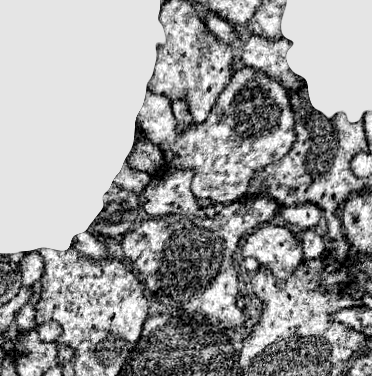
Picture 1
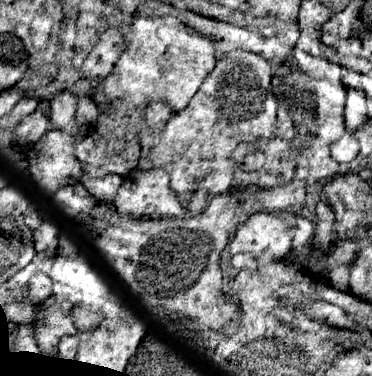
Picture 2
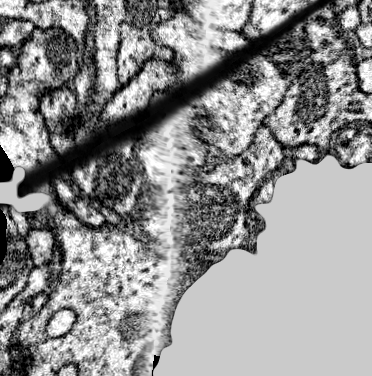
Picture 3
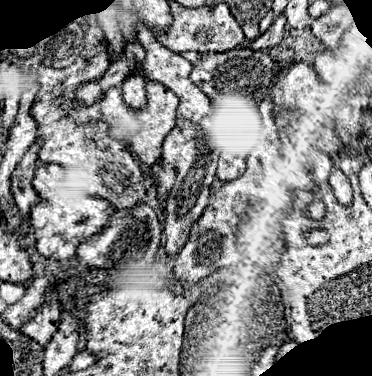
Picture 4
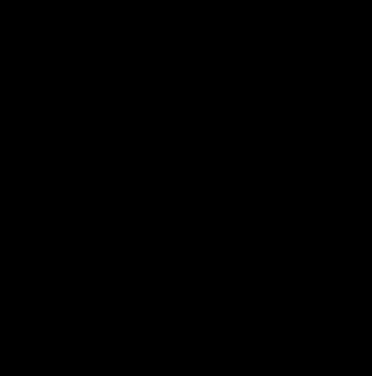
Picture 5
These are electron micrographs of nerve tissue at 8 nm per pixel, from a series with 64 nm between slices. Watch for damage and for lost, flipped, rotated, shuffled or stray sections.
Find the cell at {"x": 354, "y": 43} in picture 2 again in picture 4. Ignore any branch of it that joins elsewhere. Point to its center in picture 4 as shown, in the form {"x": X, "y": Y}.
{"x": 318, "y": 8}

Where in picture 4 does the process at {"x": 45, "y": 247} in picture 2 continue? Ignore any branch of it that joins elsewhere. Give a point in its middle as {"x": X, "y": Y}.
{"x": 42, "y": 328}

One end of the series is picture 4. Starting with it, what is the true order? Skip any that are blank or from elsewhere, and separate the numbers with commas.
4, 3, 1, 2

